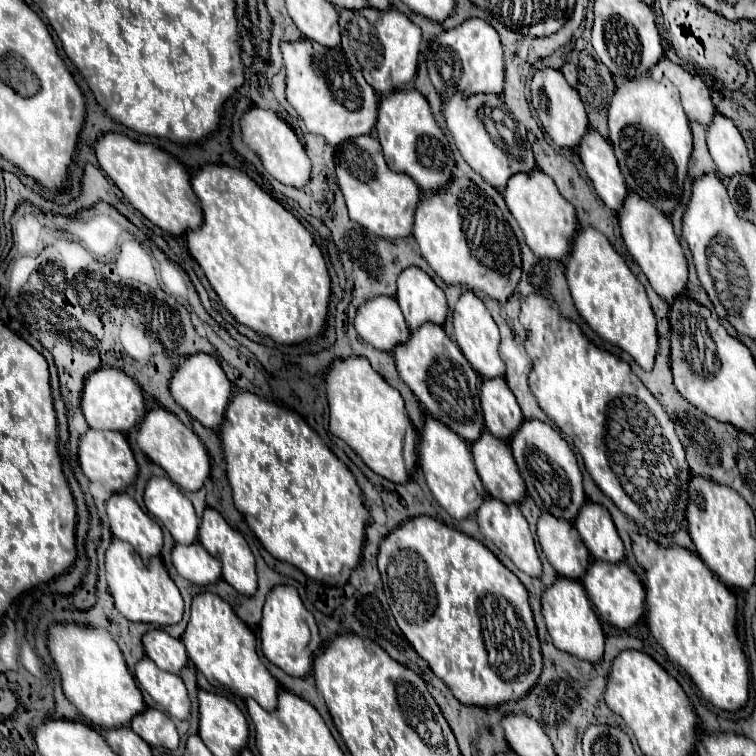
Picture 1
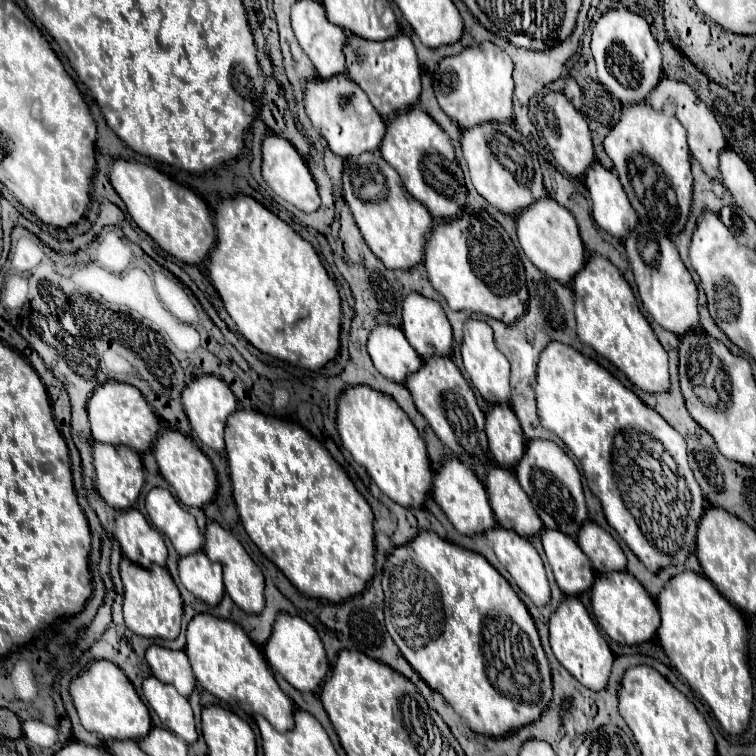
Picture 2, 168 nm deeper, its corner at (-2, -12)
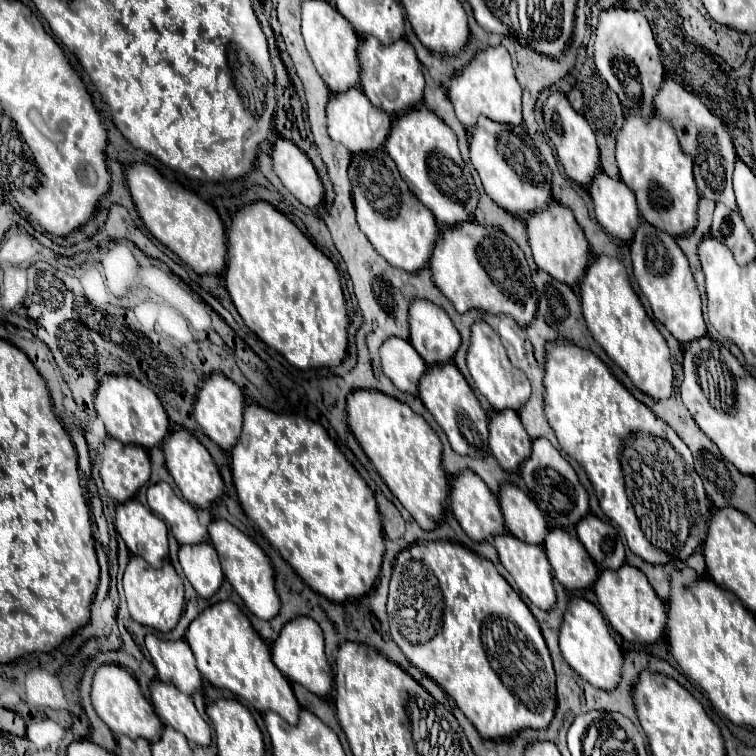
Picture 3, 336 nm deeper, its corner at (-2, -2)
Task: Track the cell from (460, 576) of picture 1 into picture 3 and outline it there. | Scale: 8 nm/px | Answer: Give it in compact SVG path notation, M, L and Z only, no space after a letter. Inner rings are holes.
M446 540L408 546L394 564L388 592L388 624L404 656L436 680L482 738L500 740L524 728L540 730L550 726L556 710L556 678L550 652L536 618L490 560Z

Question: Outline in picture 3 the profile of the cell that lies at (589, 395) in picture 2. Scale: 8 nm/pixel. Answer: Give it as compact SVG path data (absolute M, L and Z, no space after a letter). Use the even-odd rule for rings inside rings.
M556 342L546 358L546 416L558 438L558 444L568 456L574 456L586 470L600 508L616 522L626 536L628 548L644 562L664 566L672 560L686 560L706 540L708 520L712 516L712 504L702 488L702 478L696 474L692 454L678 434L642 402L638 402L600 362L594 354L588 354L568 342ZM622 456L630 456L630 484L626 484L622 470Z

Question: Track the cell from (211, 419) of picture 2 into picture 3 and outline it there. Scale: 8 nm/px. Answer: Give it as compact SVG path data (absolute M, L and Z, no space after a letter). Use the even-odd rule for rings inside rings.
M216 372L204 380L204 384L198 392L196 406L194 406L194 418L210 440L214 440L222 450L232 450L232 446L236 444L240 430L242 430L244 404L246 404L246 398L244 398L242 390L230 378Z

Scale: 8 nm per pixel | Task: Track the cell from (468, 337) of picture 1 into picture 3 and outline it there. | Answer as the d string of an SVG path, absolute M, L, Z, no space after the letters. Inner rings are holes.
M476 322L472 326L472 340L470 340L470 350L468 350L466 362L468 362L476 388L480 390L480 394L486 396L486 400L492 404L494 410L510 408L510 410L518 412L520 406L524 406L524 402L530 398L530 382L528 382L526 374L520 368L510 364L498 334L486 322Z

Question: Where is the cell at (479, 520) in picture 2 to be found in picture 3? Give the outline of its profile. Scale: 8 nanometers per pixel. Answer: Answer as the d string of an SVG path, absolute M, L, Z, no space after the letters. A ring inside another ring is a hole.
M464 470L464 474L460 472L456 478L452 478L450 508L452 508L454 516L456 516L456 520L460 522L462 530L474 542L484 542L484 540L488 540L488 536L498 536L498 534L506 532L498 498L488 490L488 486L484 486L484 482L480 480L480 476L476 476L470 470Z

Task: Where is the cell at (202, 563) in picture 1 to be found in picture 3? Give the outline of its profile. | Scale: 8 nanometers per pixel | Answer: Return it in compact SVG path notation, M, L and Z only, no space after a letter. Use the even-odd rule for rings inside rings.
M208 542L180 546L180 564L184 576L202 598L210 598L224 582L224 572L220 568L218 554Z

